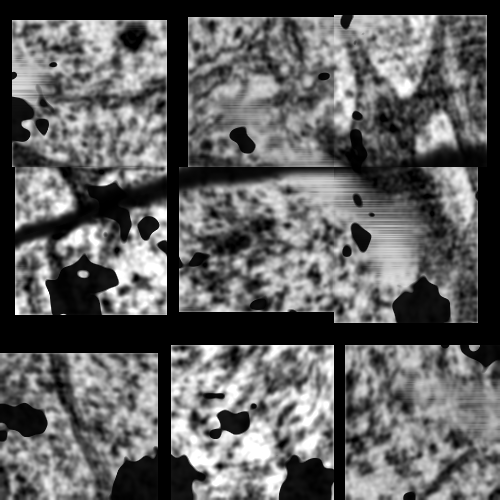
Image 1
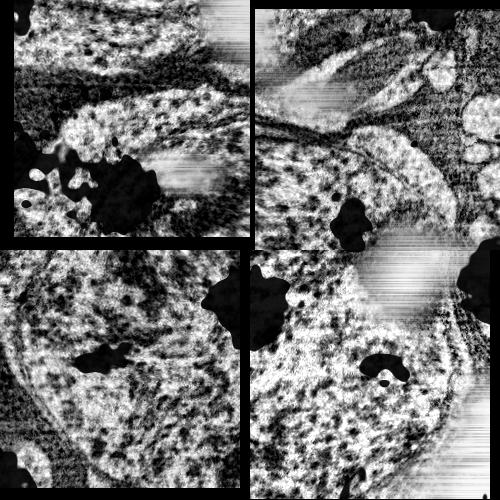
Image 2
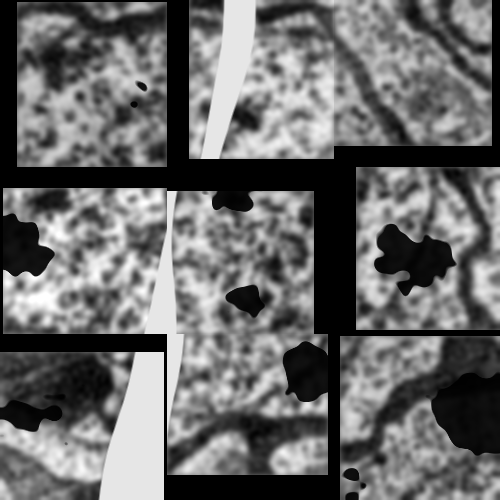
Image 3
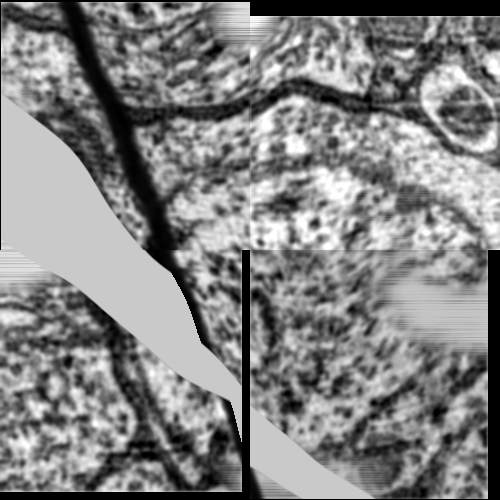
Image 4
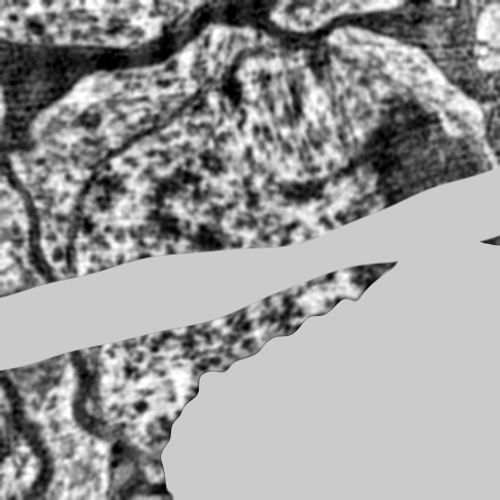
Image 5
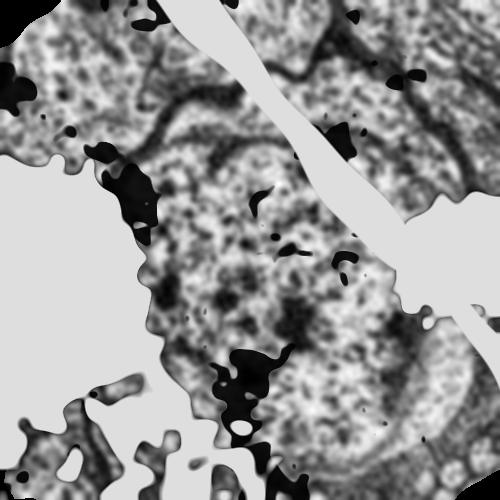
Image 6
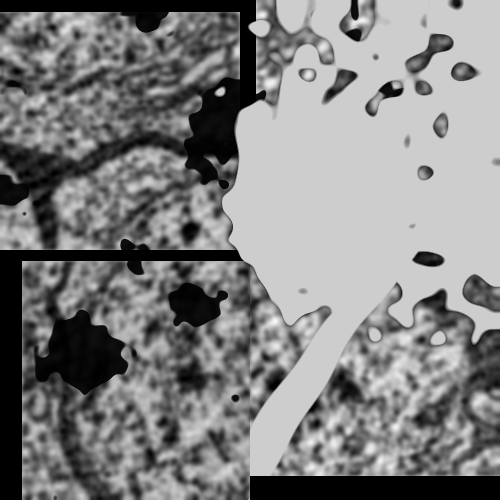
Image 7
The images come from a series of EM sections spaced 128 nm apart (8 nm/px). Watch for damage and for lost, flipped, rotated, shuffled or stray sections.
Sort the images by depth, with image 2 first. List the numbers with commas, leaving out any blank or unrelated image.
2, 5, 3, 1, 7, 6, 4

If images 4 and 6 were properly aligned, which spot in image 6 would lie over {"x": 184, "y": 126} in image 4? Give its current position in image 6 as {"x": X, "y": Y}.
{"x": 398, "y": 102}

